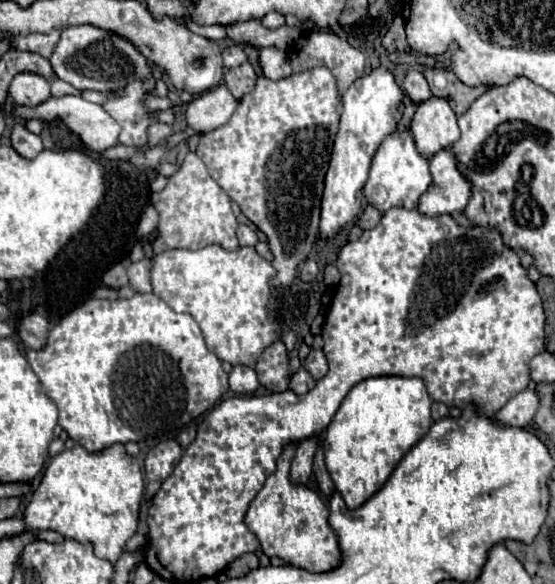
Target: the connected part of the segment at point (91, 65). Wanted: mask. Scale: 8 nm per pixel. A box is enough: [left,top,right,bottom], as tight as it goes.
[50,25,150,91]

